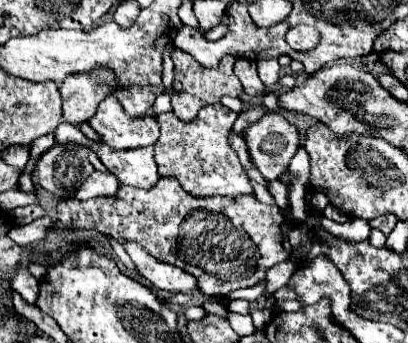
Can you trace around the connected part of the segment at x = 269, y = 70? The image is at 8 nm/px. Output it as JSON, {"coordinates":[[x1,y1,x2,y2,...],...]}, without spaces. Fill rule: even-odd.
{"coordinates":[[264,59,257,62,257,71,264,85,270,89,274,83,278,83,280,65,277,59]]}

